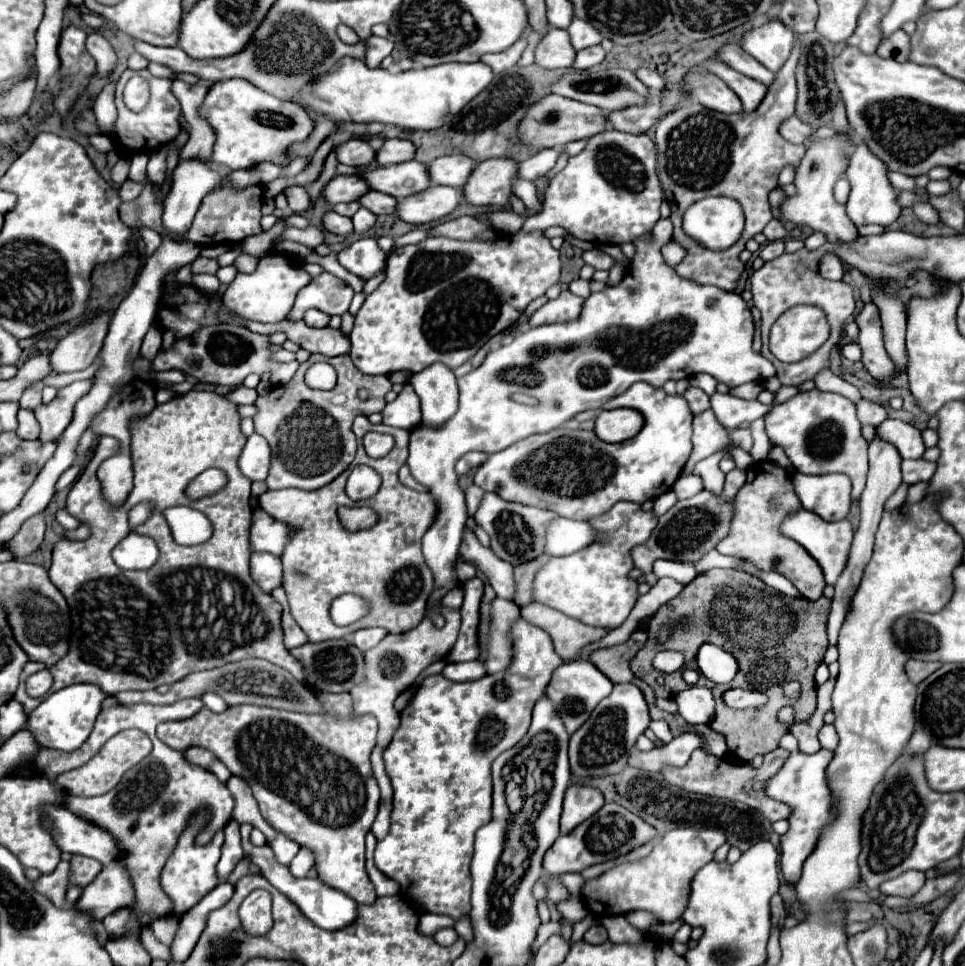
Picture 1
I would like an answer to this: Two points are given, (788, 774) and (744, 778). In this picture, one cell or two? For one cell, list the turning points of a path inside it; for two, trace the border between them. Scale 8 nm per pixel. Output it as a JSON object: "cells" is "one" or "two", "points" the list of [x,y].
{"cells":"two","points":[[790,755],[787,760],[784,760],[782,767],[777,773],[769,777],[768,781],[756,782],[753,785],[755,791],[763,792],[767,796]]}

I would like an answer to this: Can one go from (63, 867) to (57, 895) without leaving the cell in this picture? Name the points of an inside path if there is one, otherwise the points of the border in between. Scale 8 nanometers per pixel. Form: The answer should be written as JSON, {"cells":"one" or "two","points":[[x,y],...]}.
{"cells":"one","points":[[62,881]]}

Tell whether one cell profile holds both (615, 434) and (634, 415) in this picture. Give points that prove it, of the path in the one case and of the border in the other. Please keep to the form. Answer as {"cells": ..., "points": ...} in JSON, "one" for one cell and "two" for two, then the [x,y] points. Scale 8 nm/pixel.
{"cells":"one","points":[[622,425]]}

